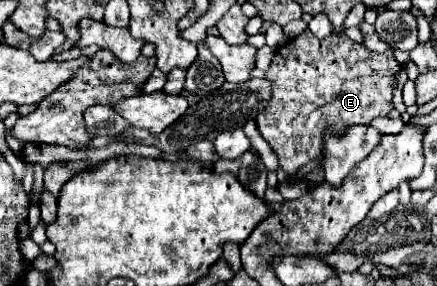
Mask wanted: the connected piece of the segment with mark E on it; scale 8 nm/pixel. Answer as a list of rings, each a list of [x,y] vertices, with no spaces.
[[[303,31],[299,37],[287,41],[287,45],[279,47],[273,63],[265,75],[275,87],[275,95],[271,97],[267,109],[257,117],[257,129],[263,139],[271,145],[271,149],[279,155],[281,169],[287,175],[297,173],[309,161],[321,157],[323,151],[323,135],[331,131],[335,135],[343,135],[353,125],[369,125],[375,117],[387,117],[393,109],[393,73],[399,71],[401,65],[393,59],[393,55],[379,55],[367,51],[363,45],[351,41],[347,35],[331,33],[325,39],[317,39],[311,31]]]

